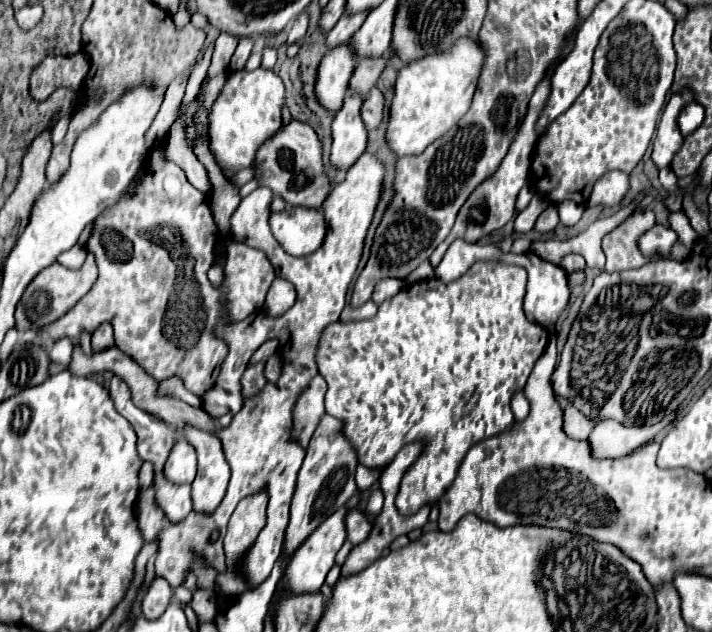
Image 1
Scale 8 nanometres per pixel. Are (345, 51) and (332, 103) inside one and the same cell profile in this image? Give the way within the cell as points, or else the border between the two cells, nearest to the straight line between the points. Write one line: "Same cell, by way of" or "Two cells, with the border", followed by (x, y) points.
Same cell, by way of (340, 77)

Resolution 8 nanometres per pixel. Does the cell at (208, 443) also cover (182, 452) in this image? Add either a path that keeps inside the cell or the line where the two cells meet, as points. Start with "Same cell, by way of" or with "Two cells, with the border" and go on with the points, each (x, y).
Two cells, with the border (182, 436), (196, 449), (197, 452), (197, 474), (195, 480), (192, 482), (191, 485)

